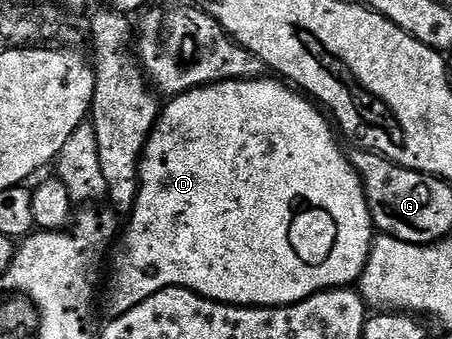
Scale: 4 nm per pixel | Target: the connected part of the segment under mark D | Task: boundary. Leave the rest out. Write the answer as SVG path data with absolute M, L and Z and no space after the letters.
M274 77L266 78L245 81L230 79L227 83L211 83L209 87L197 87L171 98L167 102L170 104L161 108L154 131L146 142L146 148L142 150L142 164L138 167L138 196L134 210L128 216L130 224L127 227L125 224L122 244L120 239L117 244L118 252L117 247L113 252L114 268L111 271L109 268L108 271L110 284L107 287L105 284L104 287L106 311L110 319L119 319L124 313L128 313L128 309L136 309L140 301L169 287L183 287L206 299L215 299L217 303L228 303L231 307L288 307L292 303L304 301L317 291L333 291L335 287L349 288L357 284L370 256L370 246L374 243L376 234L362 188L362 178L350 164L347 152L338 148L338 143L330 132L331 124L327 116L293 86Z

